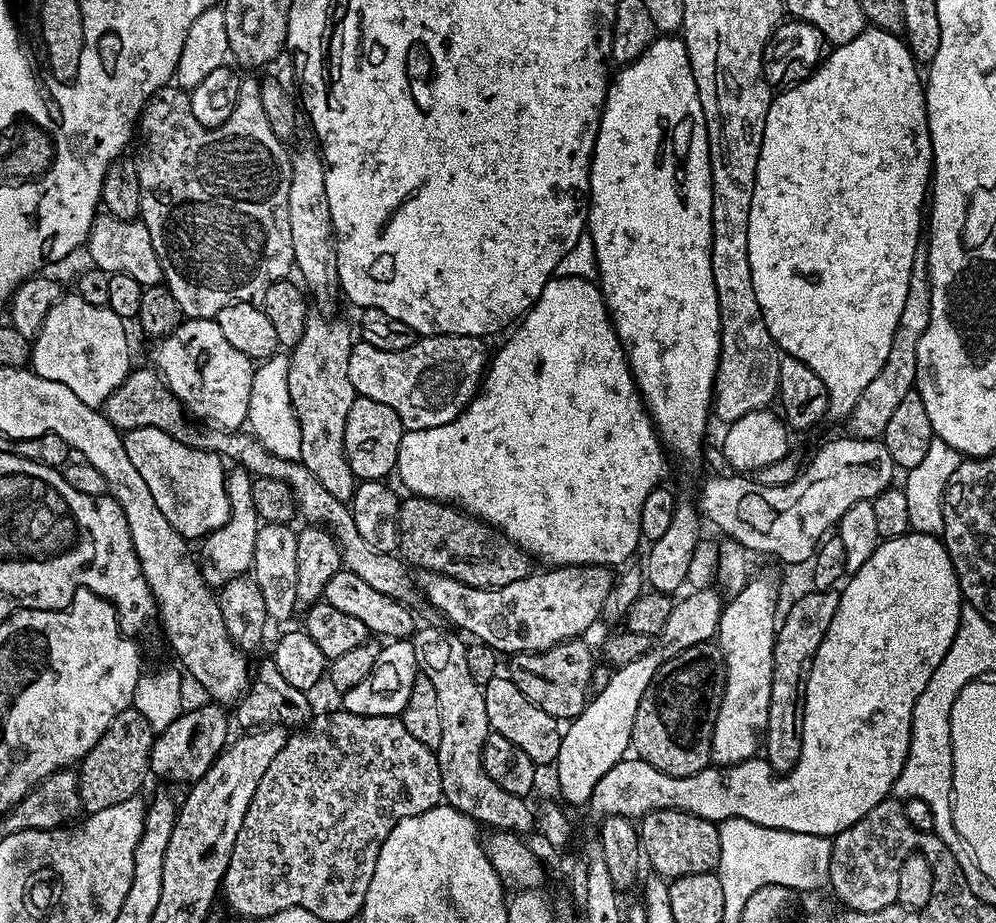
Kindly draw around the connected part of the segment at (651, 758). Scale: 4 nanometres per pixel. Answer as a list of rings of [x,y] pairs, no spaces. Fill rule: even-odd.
[[[716,642],[690,646],[662,665],[657,670],[655,680],[642,695],[642,700],[638,702],[631,743],[635,755],[650,766],[671,776],[698,774],[703,768],[709,767],[713,763],[712,739],[720,709],[721,693],[718,691],[718,686],[726,682],[727,673],[728,667],[724,655],[719,643]]]

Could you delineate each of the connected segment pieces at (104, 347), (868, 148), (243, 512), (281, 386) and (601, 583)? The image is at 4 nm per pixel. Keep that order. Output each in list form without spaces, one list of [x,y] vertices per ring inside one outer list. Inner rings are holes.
[[[77,294],[61,295],[57,304],[46,314],[38,334],[31,341],[31,371],[37,372],[42,378],[62,382],[62,386],[74,390],[74,394],[78,394],[78,398],[82,398],[86,406],[100,408],[108,401],[110,394],[118,390],[118,386],[122,386],[122,382],[128,377],[130,371],[128,332],[124,328],[127,328],[126,321],[118,314],[114,314],[114,310],[110,310],[107,306],[90,306],[90,302],[86,302]]]
[[[865,27],[864,31],[852,40],[835,45],[807,80],[783,89],[773,99],[766,114],[748,227],[748,253],[754,294],[758,298],[766,330],[770,330],[776,347],[783,355],[806,362],[806,366],[810,366],[810,370],[814,370],[814,374],[818,374],[818,378],[826,382],[829,413],[852,412],[854,402],[858,402],[862,390],[870,386],[874,374],[882,370],[882,362],[886,362],[890,354],[890,342],[894,339],[894,330],[898,330],[898,317],[902,315],[902,305],[906,303],[906,290],[910,290],[910,270],[914,266],[914,254],[922,244],[920,211],[923,208],[925,211],[931,178],[932,143],[928,133],[928,108],[924,105],[922,72],[907,43],[901,37],[881,28]]]
[[[233,467],[227,473],[225,490],[229,496],[229,520],[218,530],[214,530],[203,538],[199,555],[202,557],[204,583],[209,586],[223,586],[236,576],[243,576],[251,569],[252,555],[256,545],[256,532],[261,521],[254,510],[254,494],[252,493],[253,477],[244,468]]]
[[[277,352],[261,361],[251,378],[250,398],[247,399],[247,425],[249,431],[272,454],[287,460],[299,460],[301,456],[301,427],[289,398],[289,362],[287,353]]]
[[[591,564],[552,566],[544,571],[548,572],[537,571],[518,582],[510,582],[510,586],[501,588],[475,588],[437,572],[421,571],[418,576],[418,588],[422,596],[425,596],[446,619],[452,622],[453,629],[461,633],[469,632],[473,641],[490,645],[497,654],[540,652],[566,640],[583,637],[585,635],[583,632],[596,619],[598,621],[601,619],[606,606],[606,594],[610,594],[614,579],[611,567]]]

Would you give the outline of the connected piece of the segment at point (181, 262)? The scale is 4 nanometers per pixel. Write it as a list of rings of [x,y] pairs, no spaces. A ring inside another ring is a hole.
[[[241,79],[238,102],[234,106],[234,114],[222,122],[217,128],[207,128],[194,118],[188,101],[189,93],[183,88],[165,86],[148,99],[140,112],[138,121],[138,140],[140,149],[134,152],[136,169],[138,170],[138,186],[140,187],[139,219],[144,221],[146,230],[150,230],[150,242],[154,242],[154,254],[158,254],[158,262],[162,266],[163,283],[174,294],[174,302],[178,302],[181,313],[193,320],[211,320],[222,310],[222,306],[234,304],[238,300],[255,301],[263,296],[266,286],[279,280],[287,280],[293,275],[296,259],[294,258],[294,241],[290,238],[290,170],[292,158],[286,144],[274,136],[269,119],[262,110],[262,97],[259,93],[259,79]]]

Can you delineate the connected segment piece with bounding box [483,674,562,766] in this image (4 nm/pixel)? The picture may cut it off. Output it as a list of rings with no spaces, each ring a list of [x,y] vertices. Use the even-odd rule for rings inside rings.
[[[498,674],[490,683],[483,685],[483,690],[489,729],[502,734],[502,738],[510,738],[514,746],[526,750],[526,754],[530,754],[530,758],[538,766],[551,765],[559,750],[562,735],[561,721],[546,714],[541,706],[536,706],[526,698],[522,690],[518,690],[518,686],[507,675]]]

